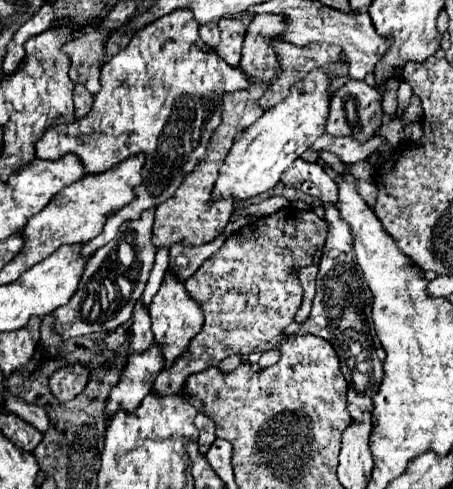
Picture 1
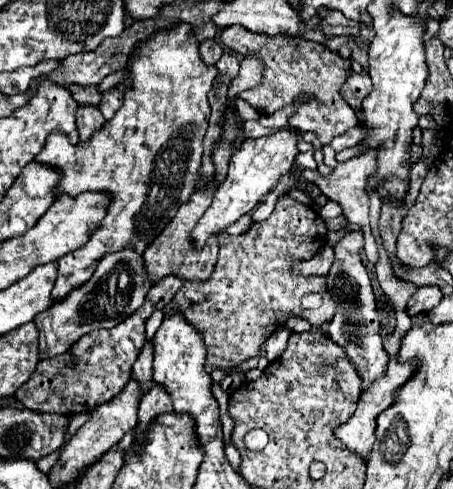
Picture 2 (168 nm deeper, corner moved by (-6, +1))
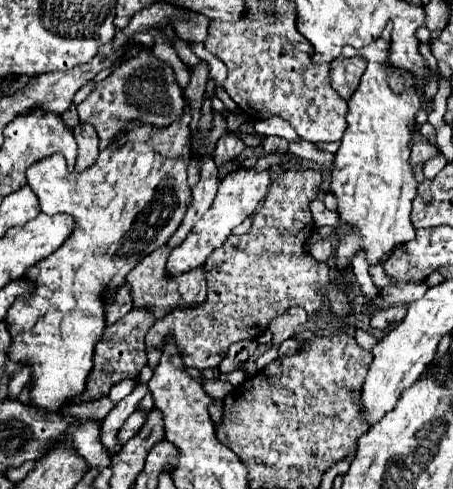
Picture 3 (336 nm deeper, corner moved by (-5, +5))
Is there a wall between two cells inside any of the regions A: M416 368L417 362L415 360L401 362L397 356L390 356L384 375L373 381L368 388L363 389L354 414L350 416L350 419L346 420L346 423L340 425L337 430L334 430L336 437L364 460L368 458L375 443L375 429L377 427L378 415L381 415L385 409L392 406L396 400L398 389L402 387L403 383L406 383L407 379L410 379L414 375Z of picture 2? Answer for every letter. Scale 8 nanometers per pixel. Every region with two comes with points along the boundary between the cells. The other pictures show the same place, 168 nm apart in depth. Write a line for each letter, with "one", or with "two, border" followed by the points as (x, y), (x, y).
A: one

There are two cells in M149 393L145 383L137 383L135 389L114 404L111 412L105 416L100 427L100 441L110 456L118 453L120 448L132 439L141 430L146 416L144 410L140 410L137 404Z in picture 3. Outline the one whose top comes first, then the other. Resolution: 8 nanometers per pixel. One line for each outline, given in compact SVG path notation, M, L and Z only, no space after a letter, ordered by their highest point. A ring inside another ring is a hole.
M137 383L135 389L125 399L114 404L111 412L103 419L100 427L100 441L105 446L105 450L110 452L110 456L118 453L121 448L117 440L115 440L117 432L119 432L128 417L132 415L133 411L138 409L137 404L147 393L149 393L148 386L145 383Z
M139 408L136 411L133 411L132 415L130 415L123 423L119 432L117 432L117 436L115 436L115 440L117 440L118 445L122 447L132 439L134 435L137 435L137 432L141 430L141 426L143 426L143 422L146 416L146 412L144 410L140 410Z

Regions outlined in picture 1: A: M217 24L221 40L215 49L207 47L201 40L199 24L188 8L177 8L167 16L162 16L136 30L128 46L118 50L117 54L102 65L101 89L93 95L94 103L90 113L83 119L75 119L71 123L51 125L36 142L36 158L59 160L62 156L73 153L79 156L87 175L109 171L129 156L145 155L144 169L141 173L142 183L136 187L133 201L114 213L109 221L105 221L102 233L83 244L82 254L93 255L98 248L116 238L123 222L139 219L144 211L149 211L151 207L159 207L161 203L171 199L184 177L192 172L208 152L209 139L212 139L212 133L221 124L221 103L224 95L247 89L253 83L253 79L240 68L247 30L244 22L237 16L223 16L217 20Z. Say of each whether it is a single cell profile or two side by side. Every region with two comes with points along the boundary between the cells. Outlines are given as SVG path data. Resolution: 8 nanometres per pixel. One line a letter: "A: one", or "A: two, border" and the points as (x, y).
A: two, border (215, 49), (229, 65), (239, 65)

